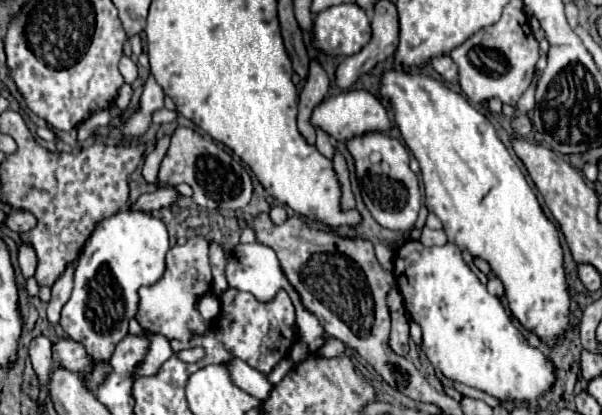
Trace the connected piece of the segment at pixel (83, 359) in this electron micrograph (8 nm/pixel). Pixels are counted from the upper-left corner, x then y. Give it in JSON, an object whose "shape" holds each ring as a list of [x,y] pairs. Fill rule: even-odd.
{"shape":[[[59,340],[53,344],[53,368],[63,366],[77,372],[81,378],[91,370],[85,348],[75,340]]]}

